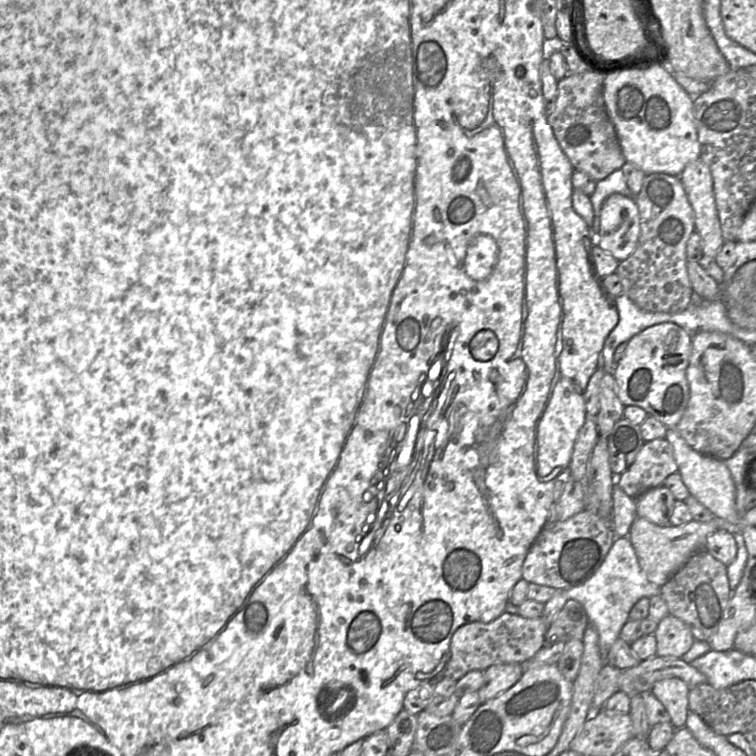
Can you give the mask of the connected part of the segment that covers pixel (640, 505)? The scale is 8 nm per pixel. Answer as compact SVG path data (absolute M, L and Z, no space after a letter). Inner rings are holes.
M664 485L653 488L636 499L637 517L658 526L669 525L676 499Z

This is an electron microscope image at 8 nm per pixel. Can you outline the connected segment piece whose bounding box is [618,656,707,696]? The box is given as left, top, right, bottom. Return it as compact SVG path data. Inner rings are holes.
M654 656L641 661L635 667L622 670L618 688L632 696L651 691L657 681L666 678L679 678L689 687L707 683L706 675L681 658Z

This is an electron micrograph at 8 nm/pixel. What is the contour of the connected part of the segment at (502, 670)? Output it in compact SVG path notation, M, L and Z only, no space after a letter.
M504 663L490 666L484 671L484 682L477 691L482 703L498 696L512 687L522 676L523 666Z

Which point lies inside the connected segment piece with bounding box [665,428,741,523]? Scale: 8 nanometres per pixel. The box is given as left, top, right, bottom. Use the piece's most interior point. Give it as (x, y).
(707, 478)

